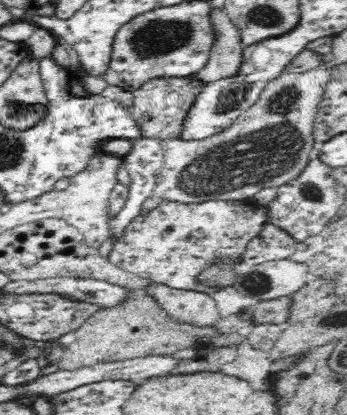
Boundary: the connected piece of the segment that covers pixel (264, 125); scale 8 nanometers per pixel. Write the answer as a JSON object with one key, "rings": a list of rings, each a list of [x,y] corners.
{"rings":[[[320,68],[312,69],[305,73],[283,73],[282,76],[268,81],[266,87],[262,89],[262,94],[258,102],[251,109],[242,113],[240,117],[237,117],[228,129],[201,140],[168,140],[168,197],[162,197],[161,199],[177,201],[178,203],[196,204],[202,201],[240,201],[240,199],[252,198],[258,191],[262,191],[262,189],[266,189],[266,187],[282,187],[282,185],[286,185],[286,183],[298,178],[307,167],[306,165],[308,165],[308,161],[310,161],[310,151],[314,149],[315,139],[314,136],[312,136],[312,131],[314,131],[314,119],[316,119],[316,111],[318,111],[318,107],[325,93],[324,87],[326,87],[326,83],[330,81],[330,75],[330,70]]]}

